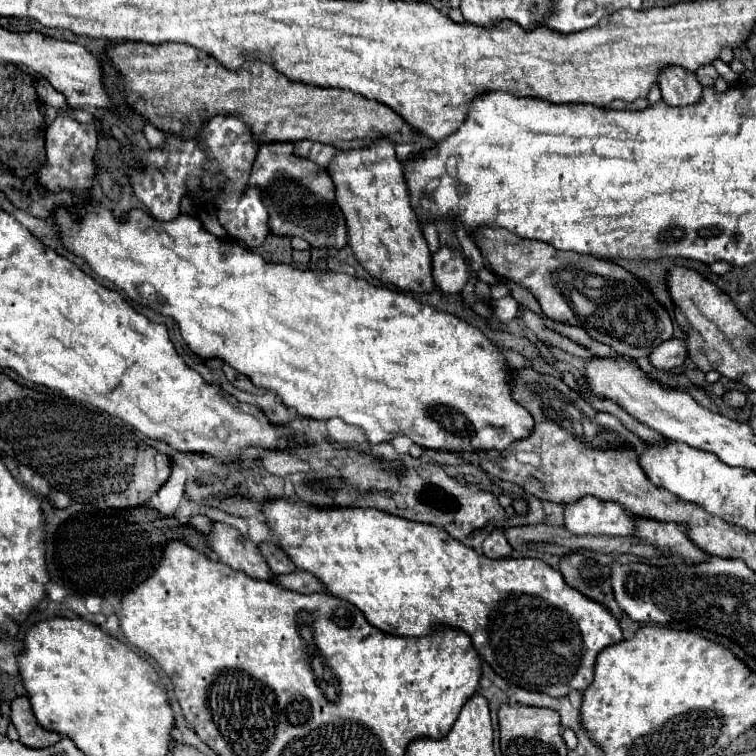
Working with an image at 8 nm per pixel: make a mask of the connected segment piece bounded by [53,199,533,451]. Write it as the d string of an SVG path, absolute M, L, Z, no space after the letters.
M85 199L81 205L75 207L57 207L53 211L53 223L57 227L57 239L61 247L67 251L79 255L85 259L85 263L101 277L111 283L115 283L117 289L121 289L127 297L131 297L135 303L143 307L151 307L159 311L161 315L169 315L179 323L179 331L189 345L189 349L199 355L201 359L221 359L227 365L231 365L235 371L247 375L253 385L269 389L281 397L281 401L289 407L295 409L295 413L311 419L331 419L339 417L349 425L355 425L363 429L365 439L369 443L387 443L397 435L407 435L411 437L413 443L425 449L439 449L439 451L467 451L467 449L507 449L513 441L527 437L533 431L533 417L529 415L527 409L517 405L511 399L511 391L507 389L507 363L501 353L497 353L495 345L473 325L461 321L455 315L435 311L429 305L423 305L415 301L409 295L403 293L393 293L387 287L375 287L367 283L365 279L357 279L345 273L331 273L325 271L325 275L317 275L313 271L303 271L287 263L269 263L261 255L243 249L237 243L225 241L209 233L201 219L197 215L187 215L181 213L173 221L157 221L153 215L147 215L141 209L133 209L125 219L117 219L109 209L105 209L103 203L97 199Z

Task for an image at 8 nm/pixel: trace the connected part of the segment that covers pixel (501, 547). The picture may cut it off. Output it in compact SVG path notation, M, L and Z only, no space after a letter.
M499 527L495 529L485 541L483 541L483 555L487 557L493 557L493 559L501 559L501 557L507 557L511 553L511 545L505 537L505 529Z

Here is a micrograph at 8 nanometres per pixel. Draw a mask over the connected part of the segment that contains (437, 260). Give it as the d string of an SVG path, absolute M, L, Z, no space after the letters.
M441 247L433 255L433 283L443 293L461 293L467 283L467 263L459 251Z

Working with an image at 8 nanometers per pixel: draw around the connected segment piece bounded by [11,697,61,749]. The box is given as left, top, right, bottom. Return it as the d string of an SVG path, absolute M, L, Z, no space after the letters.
M17 697L11 701L11 721L17 727L19 741L27 747L45 749L45 747L55 745L61 739L59 733L47 731L37 723L27 697Z

